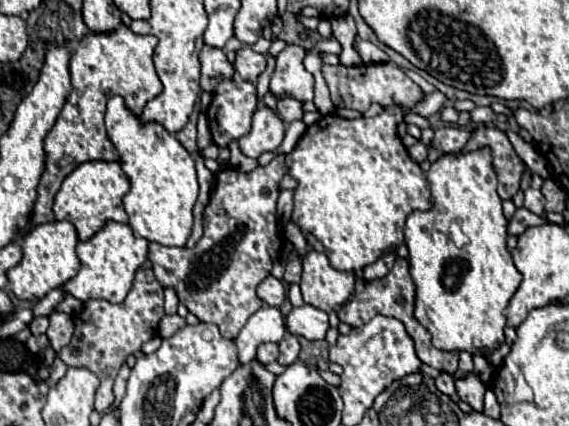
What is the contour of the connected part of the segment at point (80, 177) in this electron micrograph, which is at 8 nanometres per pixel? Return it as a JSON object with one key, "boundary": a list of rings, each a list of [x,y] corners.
{"boundary":[[[85,162],[63,180],[53,204],[55,218],[75,224],[79,240],[87,242],[111,220],[123,224],[129,222],[123,208],[123,196],[129,192],[129,186],[129,178],[121,170],[119,162]]]}

